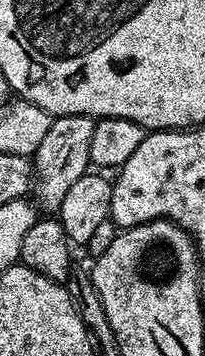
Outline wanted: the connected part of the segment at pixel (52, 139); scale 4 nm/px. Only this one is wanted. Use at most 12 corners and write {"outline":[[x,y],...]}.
{"outline":[[53,117],[32,155],[32,196],[57,213],[87,175],[95,117]]}

